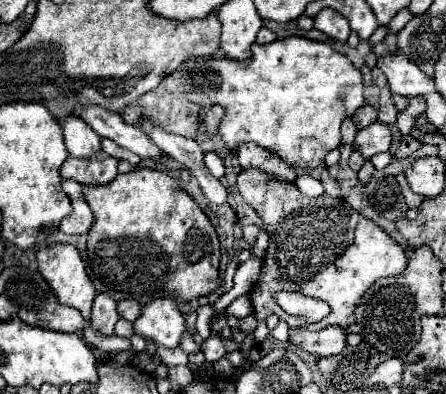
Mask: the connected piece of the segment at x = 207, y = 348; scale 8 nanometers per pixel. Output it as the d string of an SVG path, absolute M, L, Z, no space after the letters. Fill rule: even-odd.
M211 335L209 339L205 339L205 341L201 343L201 351L203 351L203 355L205 355L205 359L207 359L209 363L221 359L221 357L225 355L223 339L221 339L219 335Z

